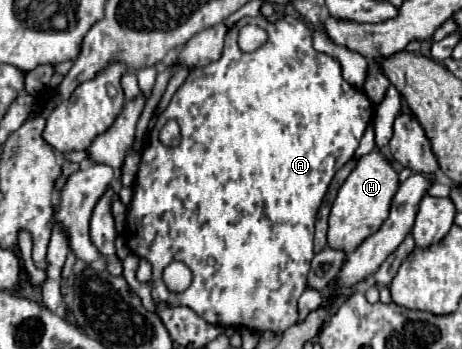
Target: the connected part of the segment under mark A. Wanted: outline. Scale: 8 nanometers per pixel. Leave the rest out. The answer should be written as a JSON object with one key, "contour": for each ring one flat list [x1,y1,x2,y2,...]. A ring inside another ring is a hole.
{"contour":[[262,16,238,20,226,34,222,58,218,62,212,62,210,66,194,68,188,74,188,78,184,80,184,84,176,90,168,108,160,114,160,118,158,118,158,122,156,122,156,126,150,134,148,148,144,148,142,158,140,158,140,168,138,168,138,174,136,174,136,182,134,182,134,188,132,188,134,194,132,194,132,202,130,202,130,210,128,210,126,244,128,244,132,254,136,254,138,258,144,258,152,264,152,298,154,298,154,302,168,302,172,306,188,306,198,316,202,316,206,322,210,322,214,326,244,326,244,328,250,328,254,332,264,332,264,330,284,332,286,328,290,328,298,318,296,304,298,304,300,294,306,290,306,276,308,276,308,270,310,270,310,262,314,258,312,238,314,238,316,212,322,204,322,198,324,198,328,184,334,178,334,174,354,156,354,152,360,144,360,138,362,138,368,122,372,120,372,116,374,116,374,104,366,98,364,92,350,86,342,78,340,62,334,60,332,56,320,54,312,48,312,30,306,26,306,22,292,18,292,16,284,16,276,24,268,24],[252,22,256,26,266,28,268,40,266,40,266,44,262,44,254,52,242,52,236,46,236,36,238,36,238,30,242,26,252,24],[168,120,176,120,180,124,180,130,182,130,182,144,178,146,178,148,182,148,182,154,178,152,178,158,174,158,174,148,166,148,158,140,158,132,162,130,162,126],[174,260,184,262,192,270,192,286,188,290,184,290,182,294,170,292,166,288,166,284,162,282,162,270]]}

